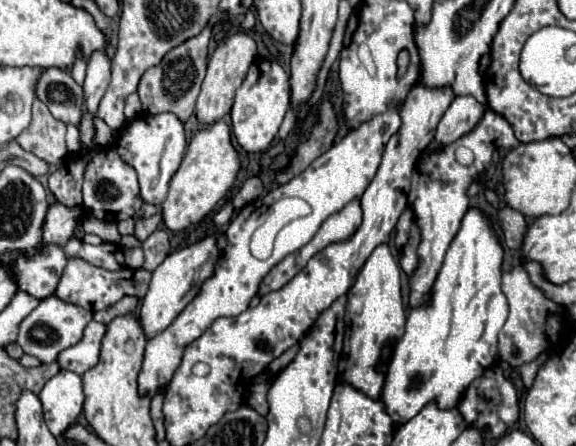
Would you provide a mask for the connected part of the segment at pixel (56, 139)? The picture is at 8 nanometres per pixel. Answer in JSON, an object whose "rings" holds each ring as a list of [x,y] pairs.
{"rings":[[[35,100],[33,120],[29,128],[19,134],[17,142],[23,150],[39,156],[49,164],[55,164],[67,156],[65,124],[55,120],[41,100]]]}

